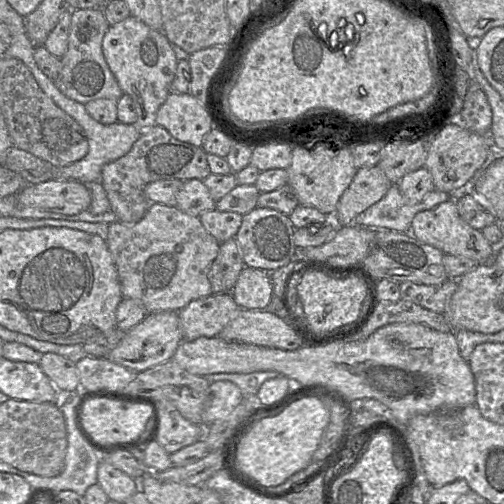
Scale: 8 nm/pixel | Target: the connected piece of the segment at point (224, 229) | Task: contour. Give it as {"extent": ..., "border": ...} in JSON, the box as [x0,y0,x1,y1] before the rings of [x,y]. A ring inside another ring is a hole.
{"extent":[199,209,242,242],"border":[[[213,209],[199,215],[203,227],[219,242],[235,238],[242,222],[241,214]]]}

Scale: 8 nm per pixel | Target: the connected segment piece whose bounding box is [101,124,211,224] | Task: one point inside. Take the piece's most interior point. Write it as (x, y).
(156, 155)

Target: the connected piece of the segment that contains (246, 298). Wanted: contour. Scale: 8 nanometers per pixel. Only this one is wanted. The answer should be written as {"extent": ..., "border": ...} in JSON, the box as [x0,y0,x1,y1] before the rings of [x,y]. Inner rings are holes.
{"extent":[231,266,273,310],"border":[[[245,266],[231,291],[239,308],[264,310],[273,297],[270,273]]]}

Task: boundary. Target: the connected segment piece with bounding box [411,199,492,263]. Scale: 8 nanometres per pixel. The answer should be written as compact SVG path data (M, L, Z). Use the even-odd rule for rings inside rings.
M449 199L433 209L418 212L411 224L412 236L421 243L430 245L443 254L462 256L483 263L492 253L491 243L480 230L472 228L460 216L456 201Z

